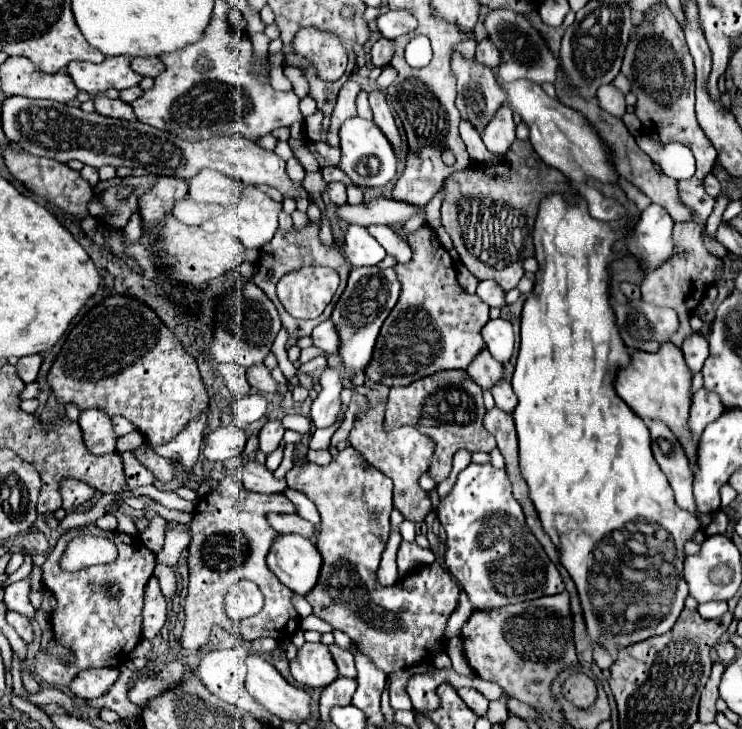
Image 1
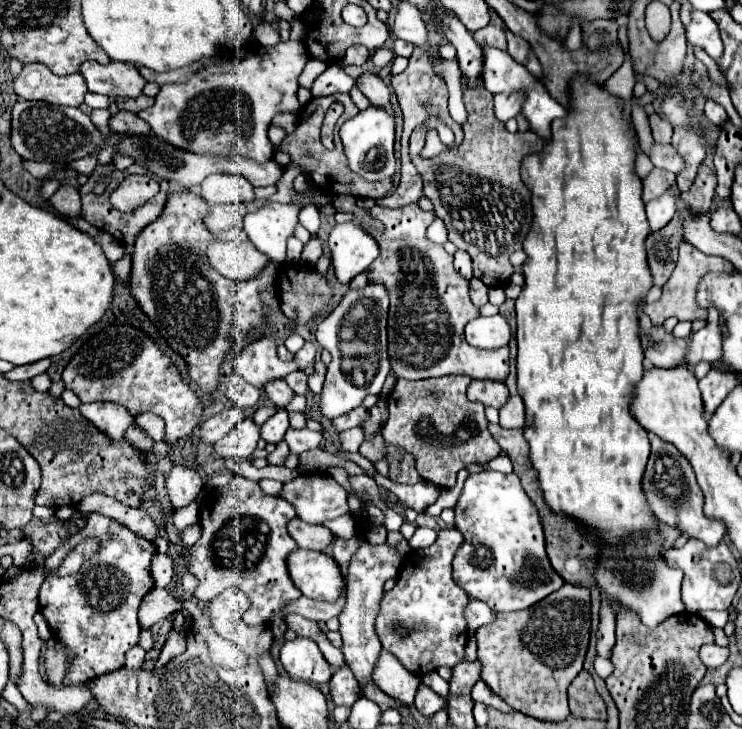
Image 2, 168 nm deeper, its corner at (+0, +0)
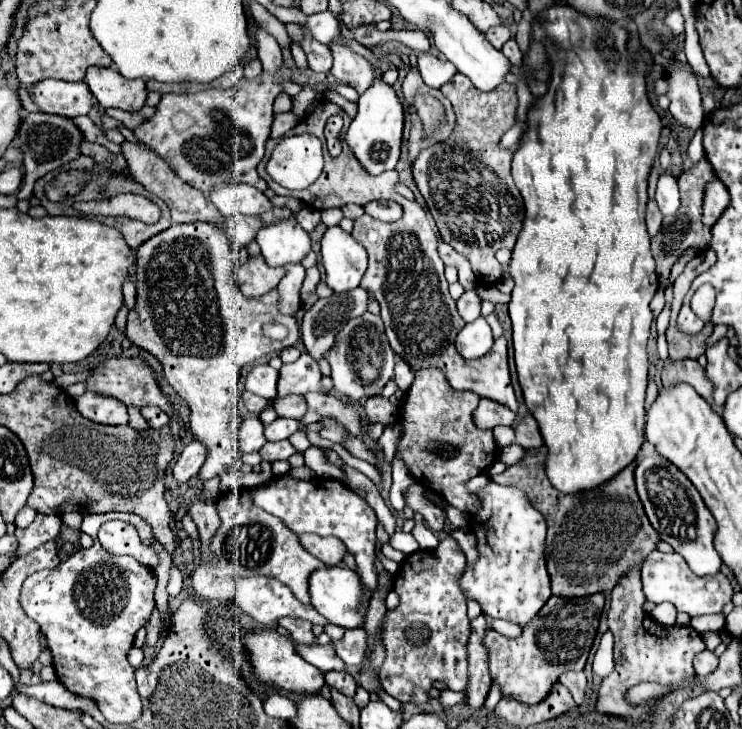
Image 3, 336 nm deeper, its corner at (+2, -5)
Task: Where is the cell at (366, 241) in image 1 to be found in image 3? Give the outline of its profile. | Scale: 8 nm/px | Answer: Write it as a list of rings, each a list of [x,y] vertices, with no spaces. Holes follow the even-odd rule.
[[[328,227],[328,231],[322,237],[322,263],[326,269],[328,287],[334,293],[344,293],[360,285],[360,279],[368,267],[368,255],[366,249],[350,233],[342,231],[340,227]]]

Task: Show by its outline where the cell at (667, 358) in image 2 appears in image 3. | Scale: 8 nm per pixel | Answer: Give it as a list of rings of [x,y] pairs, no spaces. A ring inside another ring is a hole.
[[[668,359],[664,363],[664,369],[662,369],[662,385],[664,387],[670,387],[670,385],[676,385],[680,381],[692,385],[698,391],[698,395],[702,395],[710,403],[712,385],[704,377],[704,369],[700,367],[700,363],[696,359],[680,359],[680,361]]]

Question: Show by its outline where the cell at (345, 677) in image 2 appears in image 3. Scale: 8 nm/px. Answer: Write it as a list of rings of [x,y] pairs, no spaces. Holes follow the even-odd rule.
[[[336,671],[326,673],[326,685],[346,697],[354,697],[354,691],[356,691],[356,681],[350,673],[336,673]]]

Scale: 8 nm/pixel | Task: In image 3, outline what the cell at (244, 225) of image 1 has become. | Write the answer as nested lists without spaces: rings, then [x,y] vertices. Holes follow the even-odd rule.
[[[296,213],[258,229],[256,243],[270,267],[298,263],[310,251],[310,237],[300,227]]]

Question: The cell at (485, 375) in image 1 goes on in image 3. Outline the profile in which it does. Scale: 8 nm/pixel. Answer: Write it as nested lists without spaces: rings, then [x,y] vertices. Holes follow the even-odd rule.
[[[480,399],[474,411],[474,423],[482,429],[494,429],[496,425],[512,425],[516,413],[492,399]]]

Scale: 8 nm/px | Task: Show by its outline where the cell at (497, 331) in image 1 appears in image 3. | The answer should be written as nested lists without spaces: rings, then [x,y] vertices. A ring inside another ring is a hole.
[[[478,317],[476,321],[468,323],[456,337],[456,349],[458,353],[462,353],[464,359],[478,359],[486,355],[492,343],[492,329],[484,321],[484,317]]]

